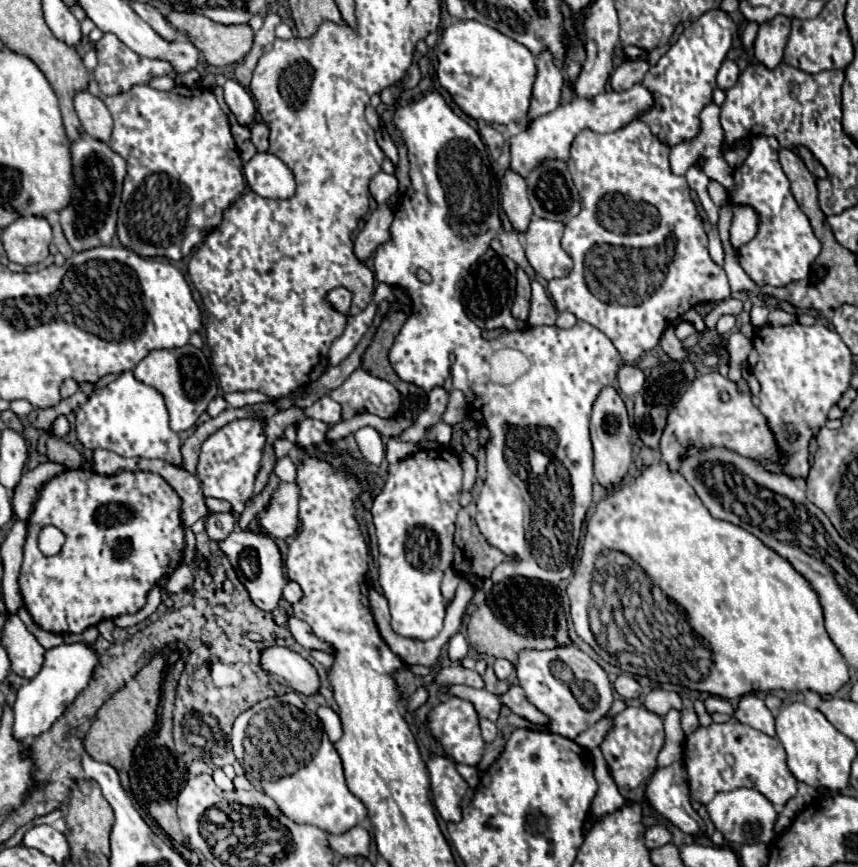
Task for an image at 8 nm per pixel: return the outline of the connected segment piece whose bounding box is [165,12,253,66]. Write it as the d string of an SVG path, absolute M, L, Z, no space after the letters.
M169 12L167 22L179 30L181 36L189 38L205 56L205 60L211 66L227 66L227 64L235 64L239 60L243 60L243 56L251 50L253 44L253 30L247 24L241 26L225 26L225 24L217 24L213 20L209 20L207 16L201 14L193 14L193 12Z

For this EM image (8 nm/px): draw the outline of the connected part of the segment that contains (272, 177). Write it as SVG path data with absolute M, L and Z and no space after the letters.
M257 152L245 164L245 178L253 192L263 198L291 198L295 194L293 172L275 154Z

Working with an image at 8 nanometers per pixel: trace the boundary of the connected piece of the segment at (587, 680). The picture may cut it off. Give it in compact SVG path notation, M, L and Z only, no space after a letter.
M575 644L553 650L523 650L515 668L519 684L531 704L551 716L549 730L571 740L601 720L615 700L605 670Z

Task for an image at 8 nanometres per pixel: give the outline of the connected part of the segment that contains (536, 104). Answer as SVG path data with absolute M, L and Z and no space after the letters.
M543 50L537 56L537 80L533 86L529 118L543 116L555 110L561 102L561 88L563 88L561 66L555 64L555 58L549 50Z

